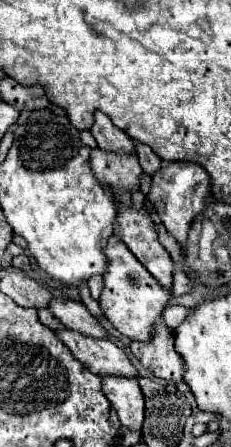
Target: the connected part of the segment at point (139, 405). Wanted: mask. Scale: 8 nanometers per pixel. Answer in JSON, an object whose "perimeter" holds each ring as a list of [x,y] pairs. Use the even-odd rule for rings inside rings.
{"perimeter":[[[104,377],[102,389],[116,409],[120,423],[130,429],[140,429],[144,421],[144,395],[138,381],[128,381],[126,377]]]}

